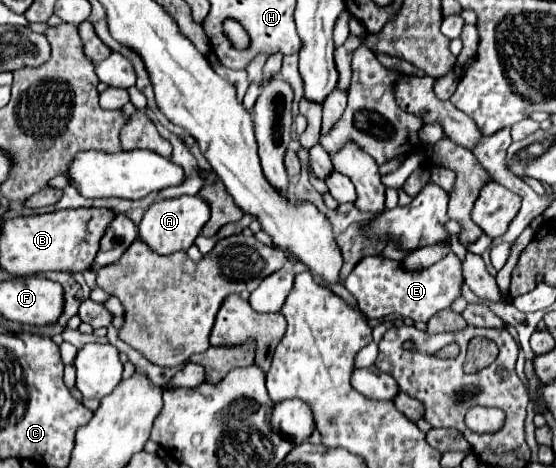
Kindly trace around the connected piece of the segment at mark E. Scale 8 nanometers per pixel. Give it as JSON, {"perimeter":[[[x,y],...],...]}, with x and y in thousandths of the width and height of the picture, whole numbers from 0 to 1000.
{"perimeter":[[[806,541],[795,558],[759,579],[727,579],[716,558],[655,549],[626,588],[619,613],[640,635],[644,656],[658,669],[662,682],[719,673],[741,686],[770,686],[777,673],[806,660],[809,647],[827,635],[831,605],[835,600],[827,583],[827,553],[817,541]]]}

